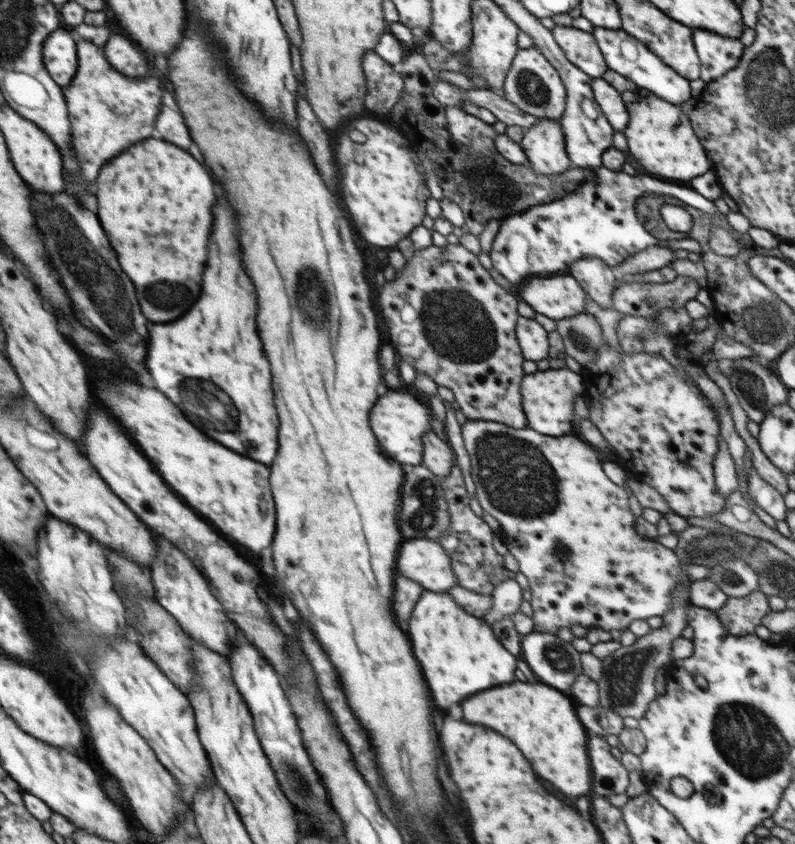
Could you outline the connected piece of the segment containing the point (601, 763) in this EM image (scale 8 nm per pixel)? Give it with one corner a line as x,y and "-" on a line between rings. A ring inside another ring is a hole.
588,735
588,752
594,768
594,790
598,796
626,793
628,771
612,753
611,746
602,737

